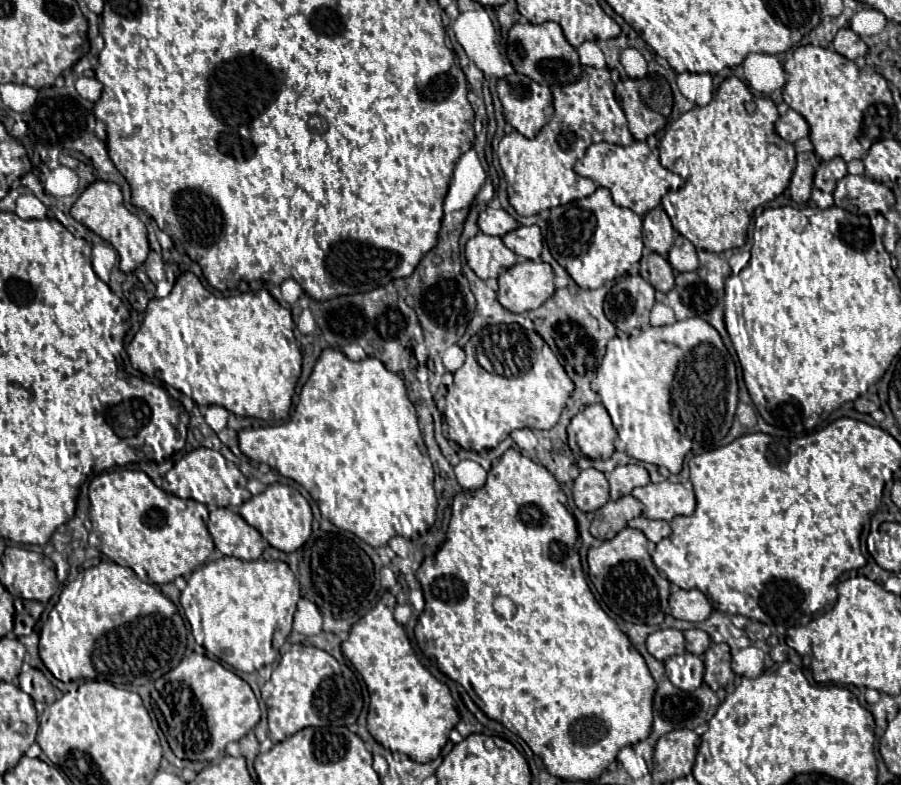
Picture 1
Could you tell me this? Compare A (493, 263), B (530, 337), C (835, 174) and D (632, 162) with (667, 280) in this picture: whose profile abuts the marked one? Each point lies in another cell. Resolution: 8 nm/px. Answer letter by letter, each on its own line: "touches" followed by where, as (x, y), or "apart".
A: apart
B: apart
C: apart
D: apart

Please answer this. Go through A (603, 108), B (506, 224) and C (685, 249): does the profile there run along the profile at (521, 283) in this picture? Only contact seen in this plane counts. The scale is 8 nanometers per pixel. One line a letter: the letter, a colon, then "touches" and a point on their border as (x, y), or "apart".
A: apart
B: apart
C: apart

